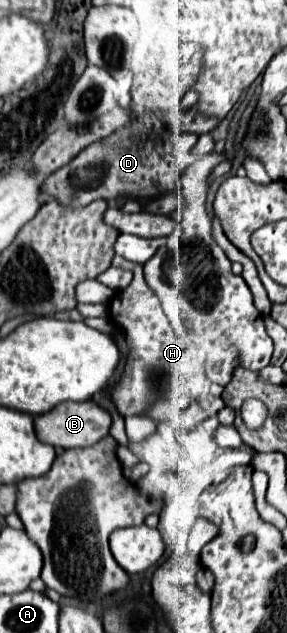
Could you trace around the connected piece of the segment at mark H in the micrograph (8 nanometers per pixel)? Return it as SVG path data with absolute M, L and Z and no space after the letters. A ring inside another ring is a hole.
M114 256L112 266L130 270L134 274L132 282L128 284L128 288L120 290L114 294L114 298L108 304L108 316L110 320L122 328L124 340L128 344L128 362L126 362L126 372L124 378L114 386L116 390L112 392L112 400L118 408L118 412L122 416L132 416L132 414L146 414L152 416L154 420L162 422L172 418L172 412L188 408L192 400L196 400L202 392L208 392L210 388L210 380L204 372L216 372L216 362L210 362L210 358L214 358L212 354L208 354L208 342L202 340L202 336L206 336L204 332L194 332L192 330L192 322L190 326L184 324L184 320L180 318L180 310L165 310L162 307L158 296L148 288L146 280L144 280L144 272L142 272L142 264L136 262L128 262L122 256Z

